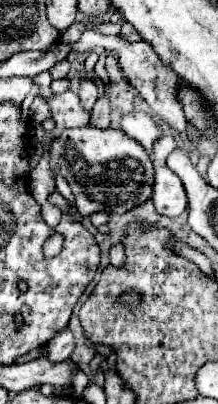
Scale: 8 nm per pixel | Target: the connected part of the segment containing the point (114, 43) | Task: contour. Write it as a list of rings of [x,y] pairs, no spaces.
[[[90,29],[81,35],[71,50],[77,54],[83,54],[84,52],[91,51],[97,45],[117,52],[125,76],[141,92],[141,96],[145,98],[145,102],[151,106],[153,116],[157,116],[157,120],[161,120],[163,124],[167,124],[167,130],[171,130],[173,134],[185,134],[187,132],[187,120],[185,120],[183,110],[181,110],[181,106],[179,106],[179,102],[175,98],[175,92],[177,92],[175,88],[179,86],[177,84],[179,82],[177,74],[173,74],[173,70],[169,70],[169,66],[165,66],[157,58],[157,52],[153,50],[153,46],[149,46],[145,40],[141,40],[141,42],[127,42],[127,40],[119,40],[117,36],[103,35]]]

